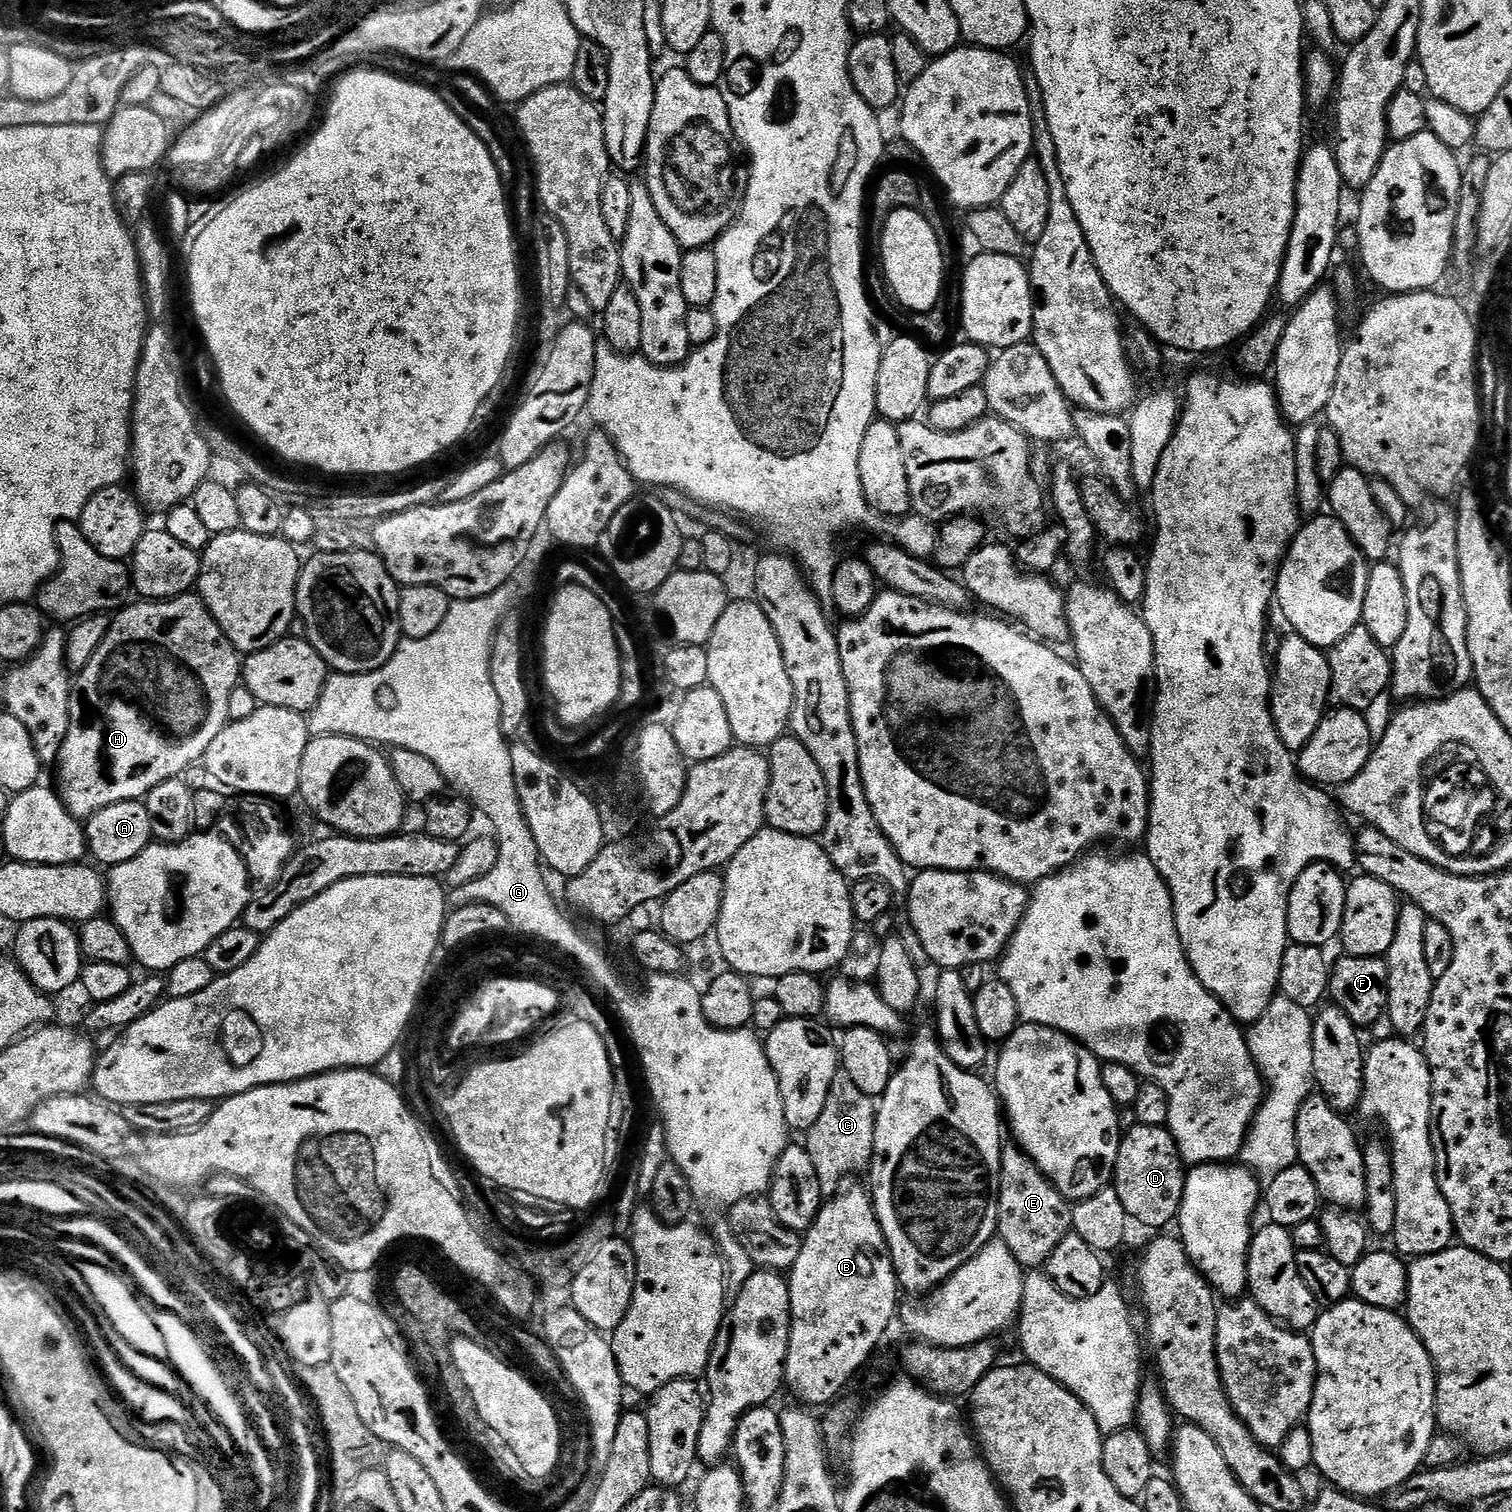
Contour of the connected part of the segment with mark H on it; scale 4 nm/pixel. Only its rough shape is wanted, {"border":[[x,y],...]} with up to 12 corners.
{"border":[[196,594],[115,613],[54,761],[71,816],[143,800],[230,723]]}

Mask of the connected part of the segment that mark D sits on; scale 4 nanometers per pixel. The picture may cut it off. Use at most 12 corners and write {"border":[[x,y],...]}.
{"border":[[1167,1127],[1121,1135],[1114,1187],[1148,1228],[1180,1215],[1186,1165]]}

